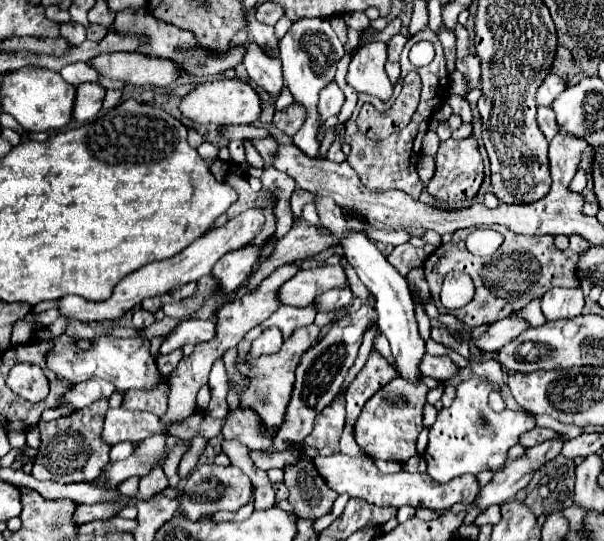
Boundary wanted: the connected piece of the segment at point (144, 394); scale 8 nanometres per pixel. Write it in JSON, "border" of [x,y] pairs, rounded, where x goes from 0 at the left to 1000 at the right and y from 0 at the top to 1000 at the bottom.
{"border":[[[267,704],[247,719],[217,719],[204,730],[204,756],[214,760],[250,760],[263,771],[276,763],[280,738],[280,704]]]}

